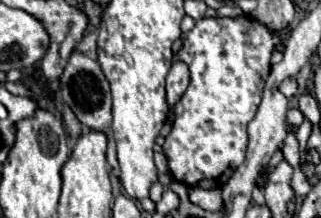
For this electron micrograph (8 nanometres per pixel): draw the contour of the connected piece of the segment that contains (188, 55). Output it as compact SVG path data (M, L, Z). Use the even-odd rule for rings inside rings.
M214 17L196 21L194 29L182 37L184 45L176 57L190 67L192 81L182 99L174 107L176 113L174 127L166 137L162 149L164 155L168 157L168 165L176 181L204 189L224 187L224 183L232 177L236 167L240 167L240 163L244 161L248 145L246 125L256 115L256 109L262 99L262 87L270 73L270 55L282 35L280 33L272 35L266 27L262 27L250 17L234 17L234 19Z

